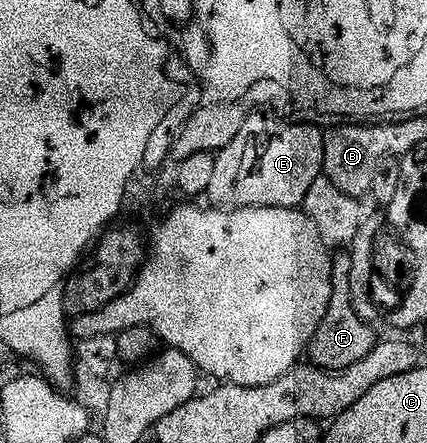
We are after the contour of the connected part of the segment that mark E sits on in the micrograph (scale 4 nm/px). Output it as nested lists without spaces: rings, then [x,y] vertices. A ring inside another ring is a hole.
[[[251,113],[248,117],[248,121],[245,122],[244,127],[239,131],[234,131],[231,134],[231,143],[226,145],[225,148],[219,150],[215,154],[215,168],[213,170],[212,183],[208,186],[206,195],[209,202],[213,204],[215,208],[243,208],[243,207],[289,207],[289,208],[301,208],[306,202],[308,197],[308,189],[312,189],[312,181],[323,178],[324,175],[324,149],[326,148],[326,135],[324,134],[321,126],[313,123],[299,122],[299,121],[280,121],[277,124],[274,123],[262,123],[257,113]]]

